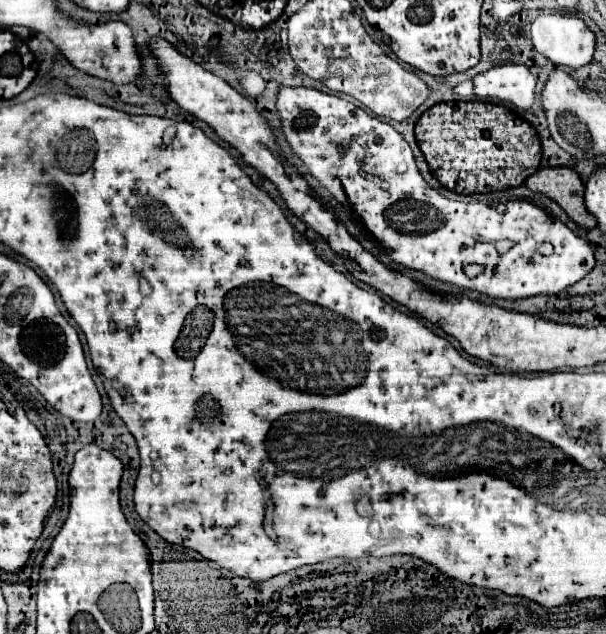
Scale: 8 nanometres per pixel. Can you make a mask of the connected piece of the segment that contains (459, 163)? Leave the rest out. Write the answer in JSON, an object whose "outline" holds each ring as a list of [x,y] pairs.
{"outline":[[[449,101],[449,103],[433,105],[419,117],[415,125],[415,137],[419,141],[419,147],[425,155],[425,161],[433,177],[445,189],[463,195],[519,187],[525,183],[529,175],[533,175],[539,169],[539,161],[541,161],[541,143],[537,131],[527,121],[523,121],[517,113],[481,101]]]}

